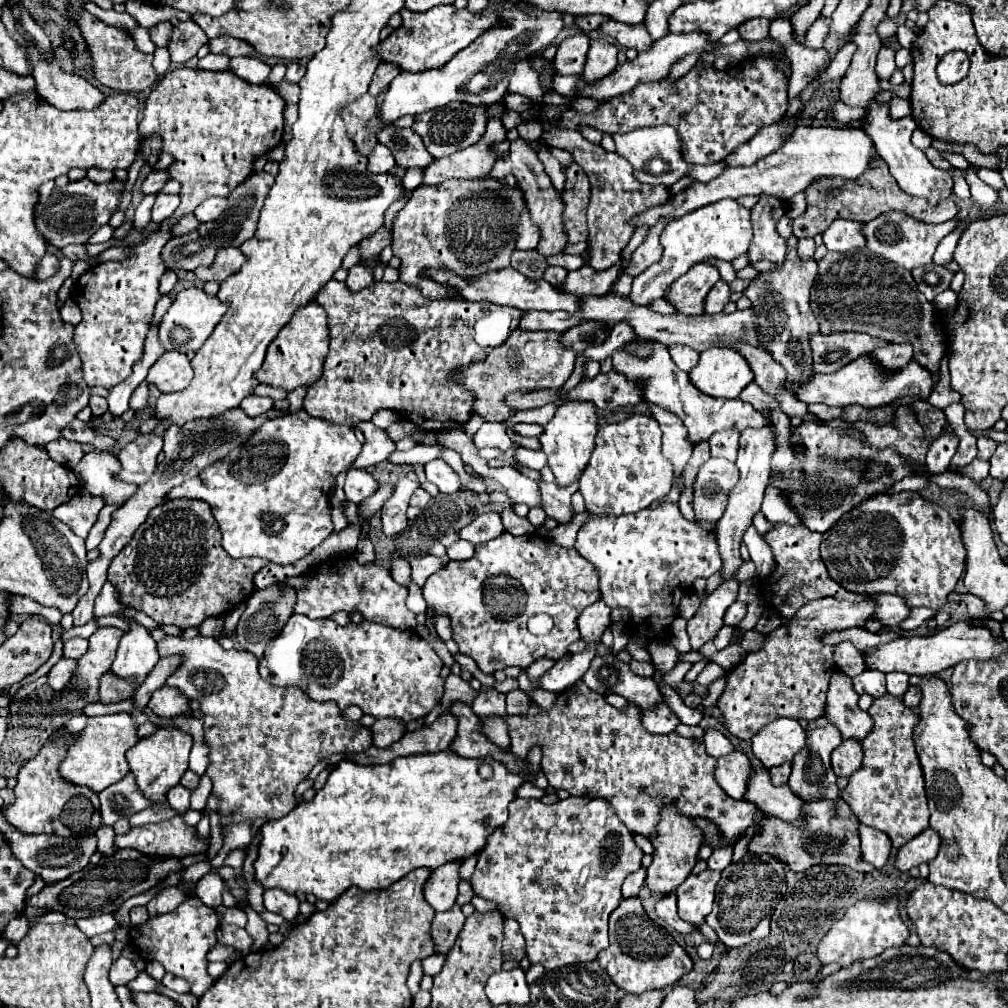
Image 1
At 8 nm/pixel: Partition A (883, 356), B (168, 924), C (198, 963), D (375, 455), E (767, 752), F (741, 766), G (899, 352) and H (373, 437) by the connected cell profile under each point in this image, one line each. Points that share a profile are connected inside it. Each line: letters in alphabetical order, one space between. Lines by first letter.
A G
B C
D H
E
F

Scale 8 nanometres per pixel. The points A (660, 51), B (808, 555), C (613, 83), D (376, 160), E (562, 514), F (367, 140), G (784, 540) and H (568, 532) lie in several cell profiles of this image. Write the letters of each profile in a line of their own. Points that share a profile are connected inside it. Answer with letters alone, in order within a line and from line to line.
A C
B G
D
E
F
H

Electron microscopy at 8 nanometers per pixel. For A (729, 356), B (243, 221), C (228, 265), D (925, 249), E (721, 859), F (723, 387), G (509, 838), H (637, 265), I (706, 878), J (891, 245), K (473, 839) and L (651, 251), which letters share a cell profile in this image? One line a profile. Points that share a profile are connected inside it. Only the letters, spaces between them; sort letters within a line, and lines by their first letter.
A F
B
C
D J
E
G
H L
I
K

